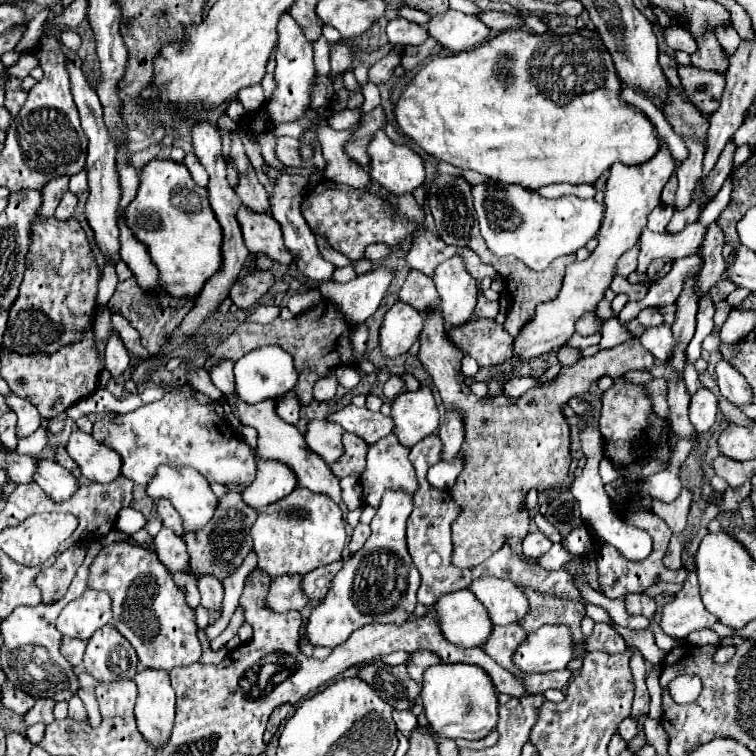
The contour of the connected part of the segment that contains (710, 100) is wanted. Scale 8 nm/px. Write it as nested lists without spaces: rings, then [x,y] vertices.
[[[679,66],[679,78],[691,102],[701,112],[713,114],[717,110],[717,104],[721,102],[721,92],[725,90],[725,74],[705,72],[695,66],[687,66],[687,68]]]

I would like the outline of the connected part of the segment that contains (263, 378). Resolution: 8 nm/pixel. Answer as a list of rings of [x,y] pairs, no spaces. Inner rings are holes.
[[[265,346],[245,354],[235,362],[235,392],[247,404],[257,404],[261,400],[277,400],[285,396],[297,382],[297,370],[293,358],[279,346]]]

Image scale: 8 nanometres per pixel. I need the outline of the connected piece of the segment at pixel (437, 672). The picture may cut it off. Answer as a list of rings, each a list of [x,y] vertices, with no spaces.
[[[437,664],[425,670],[421,700],[431,728],[445,738],[481,740],[497,726],[497,692],[491,678],[471,664]]]

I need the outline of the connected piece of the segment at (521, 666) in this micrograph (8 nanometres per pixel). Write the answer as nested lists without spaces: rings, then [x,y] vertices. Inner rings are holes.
[[[541,626],[529,634],[513,654],[513,664],[521,672],[563,670],[573,654],[573,640],[567,626]]]

